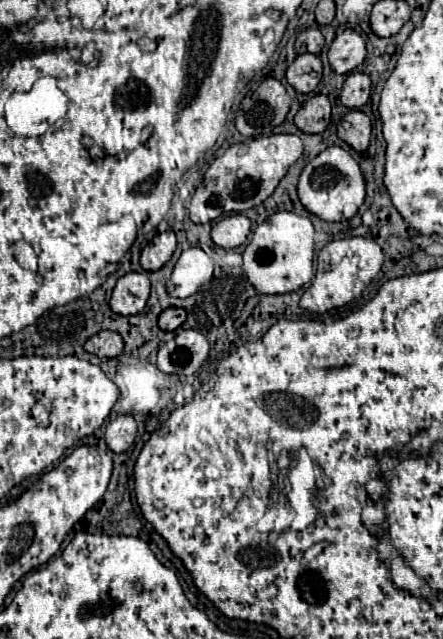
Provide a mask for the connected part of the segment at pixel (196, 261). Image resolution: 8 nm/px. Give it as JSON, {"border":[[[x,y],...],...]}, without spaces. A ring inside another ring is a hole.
{"border":[[[189,247],[181,253],[175,269],[167,281],[167,293],[171,297],[189,297],[213,275],[213,261],[199,247]]]}

